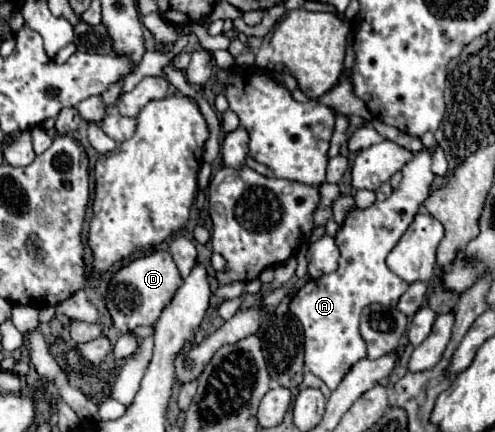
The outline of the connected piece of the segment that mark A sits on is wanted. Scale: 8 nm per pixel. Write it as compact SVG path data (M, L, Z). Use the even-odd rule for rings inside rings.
M425 149L413 153L413 161L407 163L401 173L403 181L389 199L381 203L377 201L367 209L349 209L341 229L335 235L335 243L339 247L339 267L329 275L307 281L289 303L289 311L303 325L305 367L323 379L329 389L335 389L351 365L367 355L365 341L359 333L361 311L373 303L395 307L399 297L409 287L407 281L397 277L387 267L385 259L421 211L423 201L429 197L429 185L435 177L431 171L431 155Z

